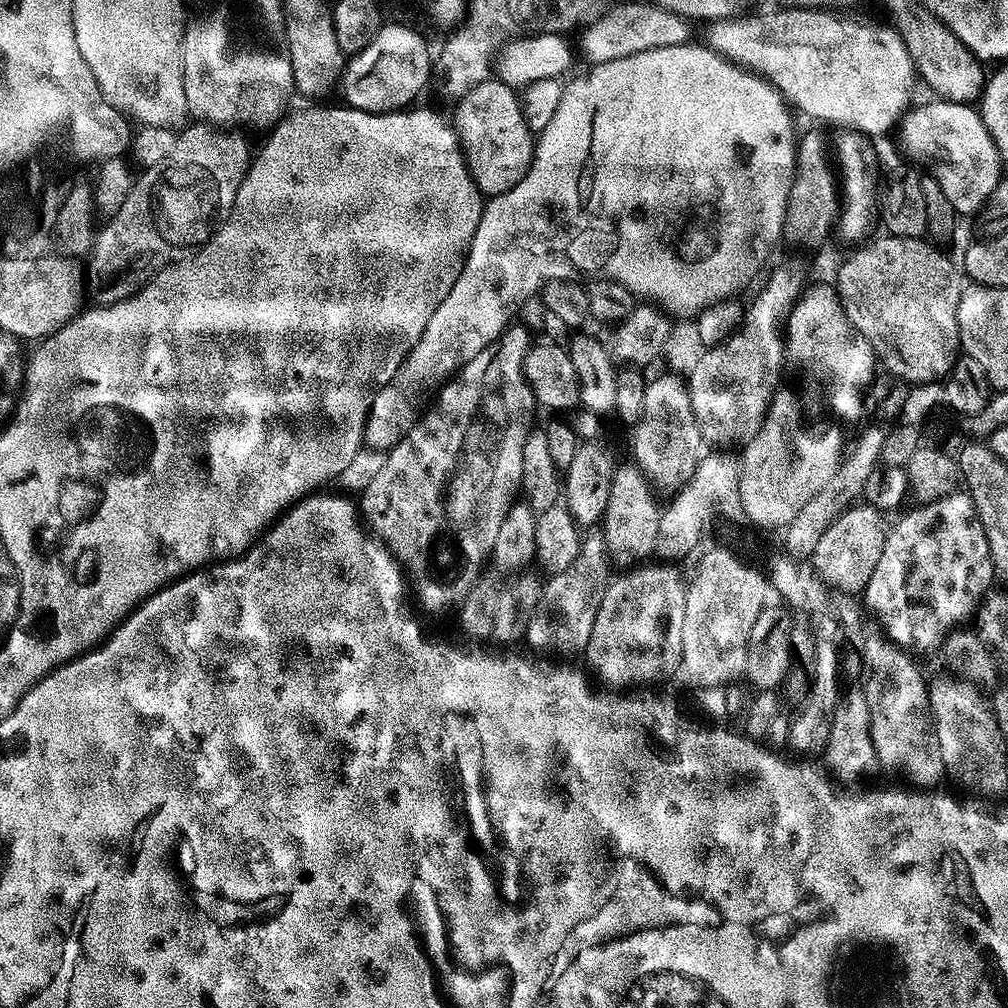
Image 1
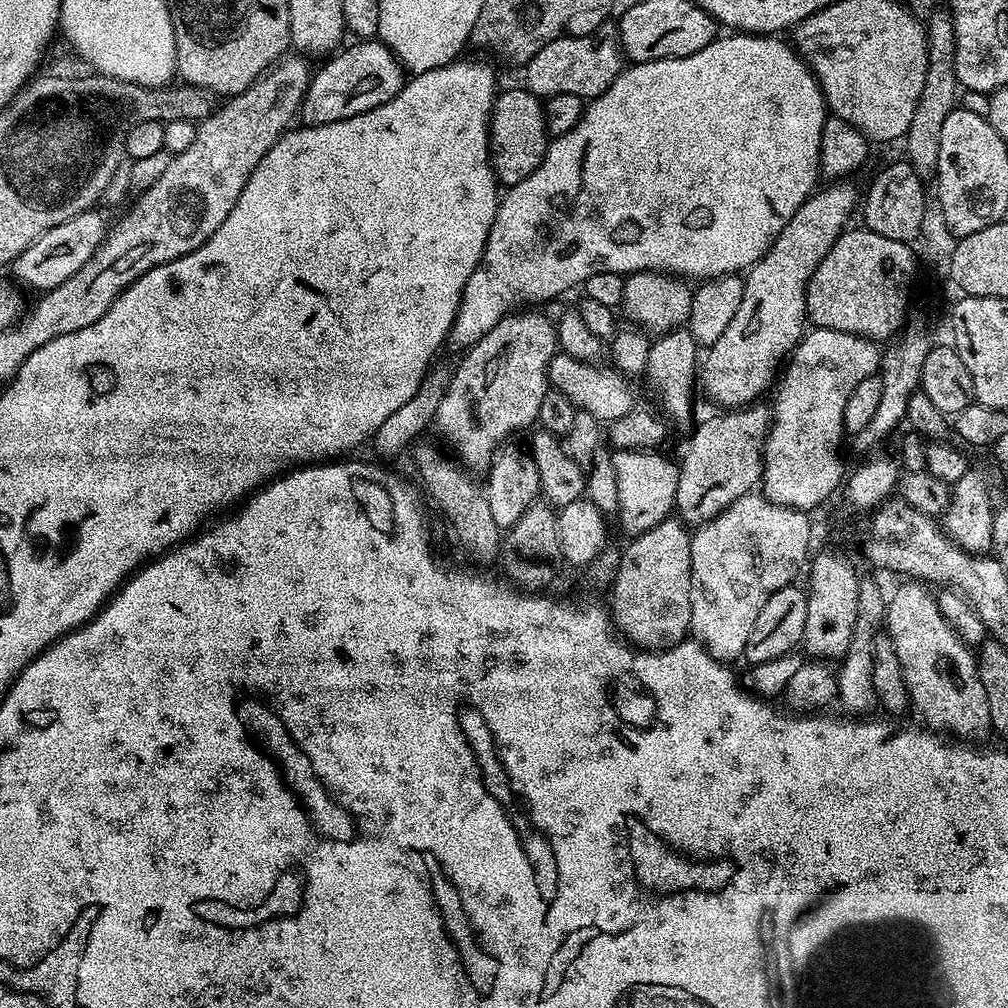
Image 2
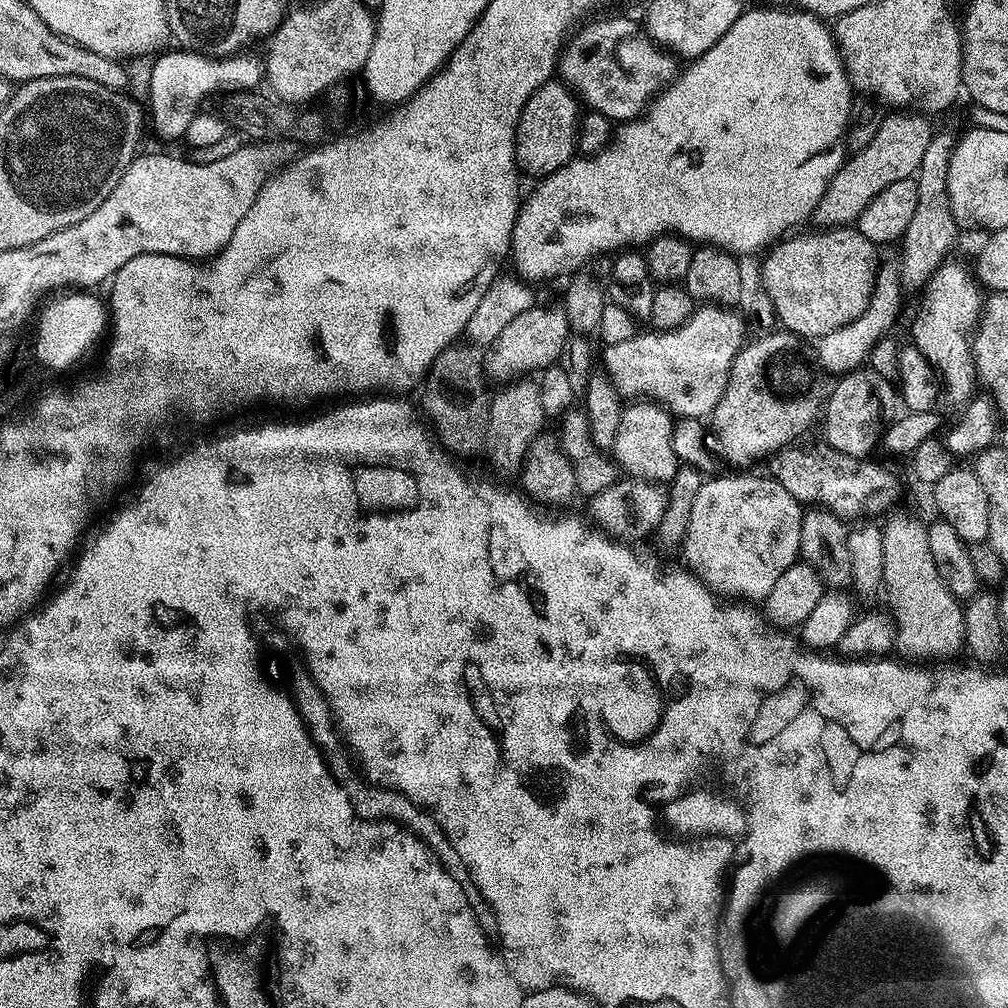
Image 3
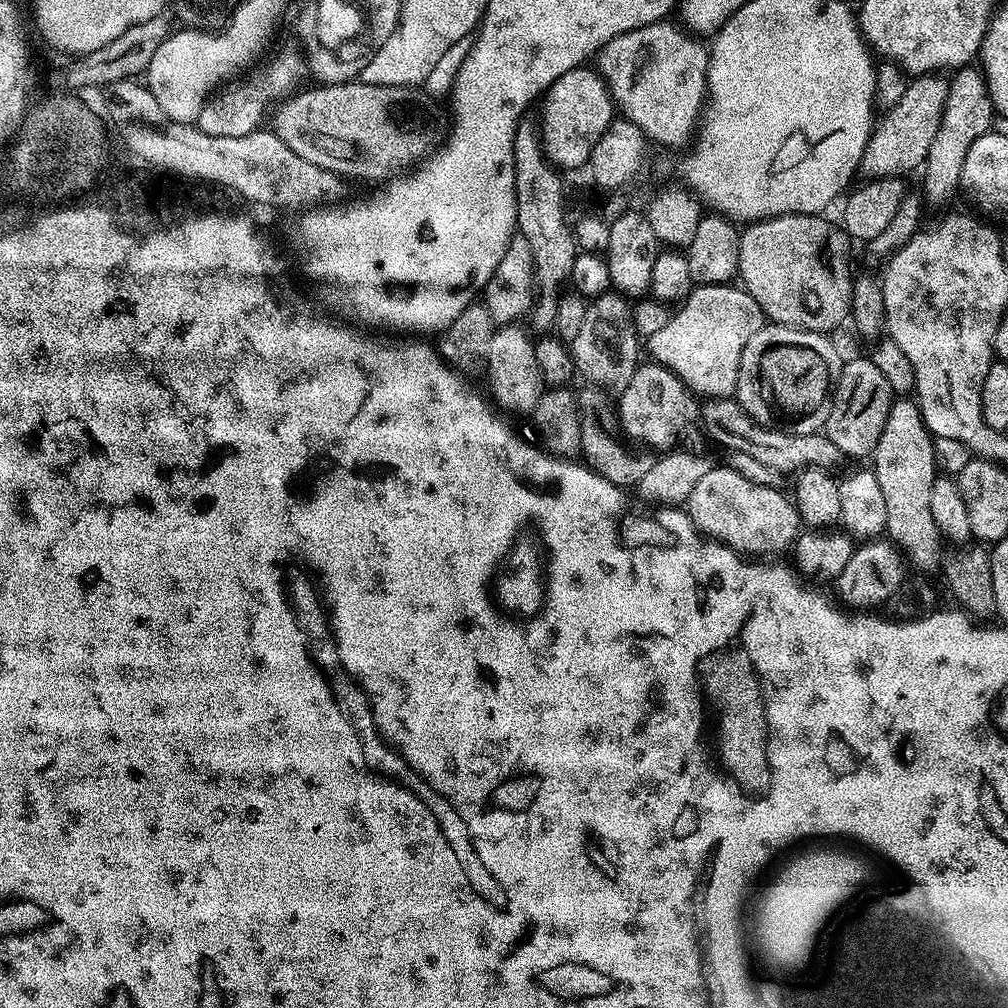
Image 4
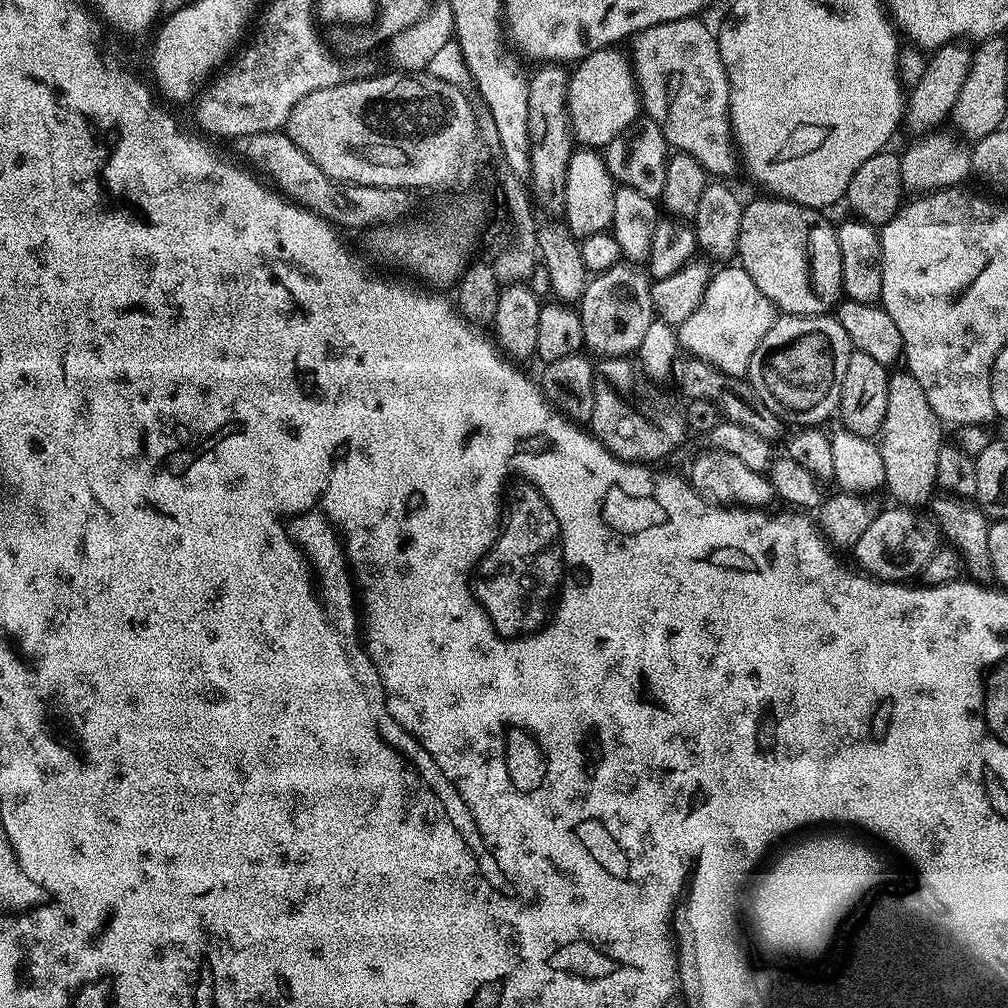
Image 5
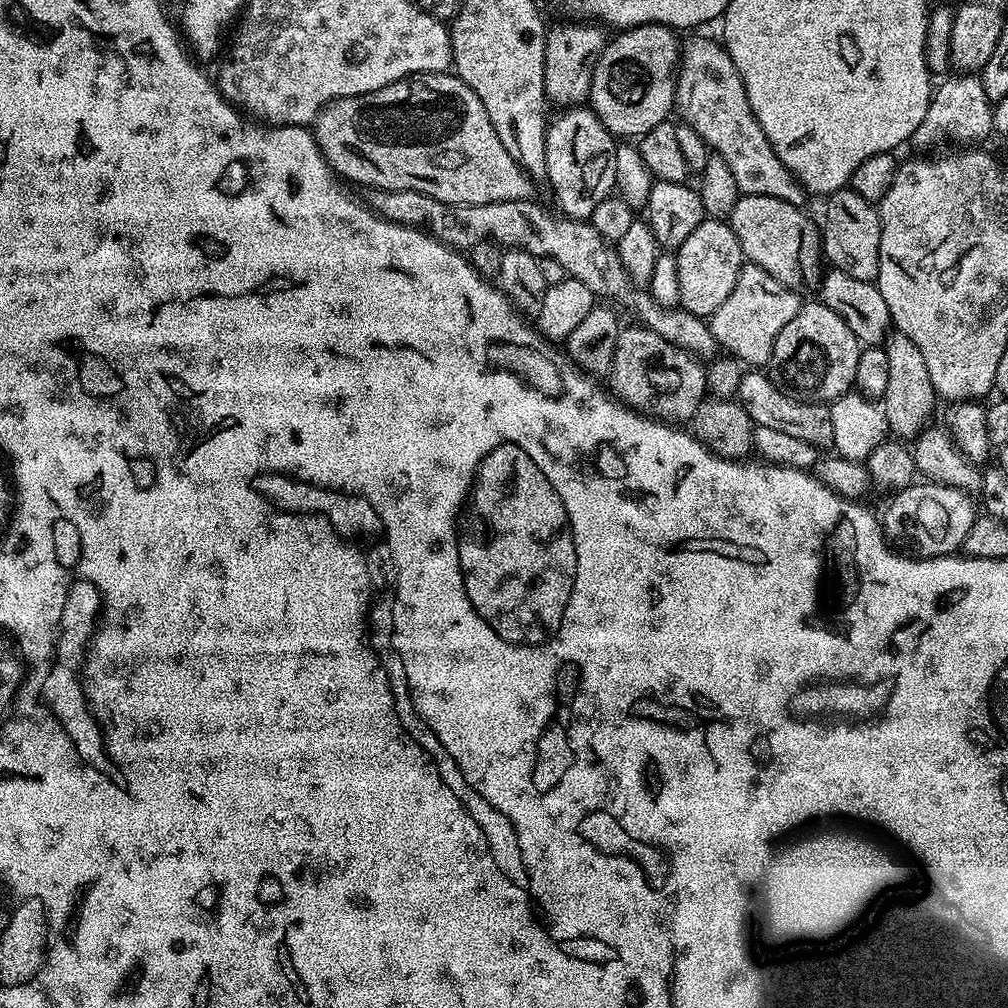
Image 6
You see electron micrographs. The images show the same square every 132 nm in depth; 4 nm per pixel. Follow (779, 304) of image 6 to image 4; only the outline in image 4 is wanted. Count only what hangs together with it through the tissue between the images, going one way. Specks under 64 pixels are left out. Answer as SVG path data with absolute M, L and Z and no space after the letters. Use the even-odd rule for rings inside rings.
M735 283L702 284L693 287L682 306L669 315L662 330L647 337L646 352L655 363L670 369L689 393L697 392L700 398L717 400L735 393L742 350L750 342L750 334L765 323L764 311L743 287Z

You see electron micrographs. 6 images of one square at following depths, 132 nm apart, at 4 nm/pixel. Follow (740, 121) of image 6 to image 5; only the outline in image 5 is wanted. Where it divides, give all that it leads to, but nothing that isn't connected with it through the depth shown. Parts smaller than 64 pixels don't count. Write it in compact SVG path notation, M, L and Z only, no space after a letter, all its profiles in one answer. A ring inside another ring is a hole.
M687 16L674 22L662 22L658 26L650 26L636 33L630 40L630 59L636 74L638 91L643 100L643 111L647 119L658 122L669 149L690 154L690 158L698 158L709 177L728 178L724 176L734 175L736 167L740 168L742 164L732 131L732 119L728 113L728 75L722 62L717 33L713 29L711 32L702 21L703 19L695 16Z

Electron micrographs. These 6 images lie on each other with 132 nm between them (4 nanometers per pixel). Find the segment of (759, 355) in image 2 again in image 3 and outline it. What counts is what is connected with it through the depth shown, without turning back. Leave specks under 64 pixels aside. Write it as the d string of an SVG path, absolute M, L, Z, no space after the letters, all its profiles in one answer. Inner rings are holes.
M896 110L891 113L893 116L885 115L878 126L878 134L862 150L851 153L840 165L834 178L830 178L830 186L826 186L826 194L814 206L811 223L817 229L827 230L829 228L847 228L859 221L862 210L870 206L870 201L886 186L893 182L902 182L915 177L916 171L920 169L922 157L926 155L926 146L930 146L934 135L934 128L931 128L925 117L908 116L907 111Z

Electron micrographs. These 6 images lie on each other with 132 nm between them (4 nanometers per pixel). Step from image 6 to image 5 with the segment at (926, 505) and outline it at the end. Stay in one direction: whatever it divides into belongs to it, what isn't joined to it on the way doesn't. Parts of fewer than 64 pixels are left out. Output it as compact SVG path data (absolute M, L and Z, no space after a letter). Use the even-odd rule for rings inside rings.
M912 506L885 507L870 522L870 527L858 538L854 549L855 563L859 571L873 576L875 580L893 582L912 582L923 573L926 562L942 547L942 536L938 525L931 515L919 516Z

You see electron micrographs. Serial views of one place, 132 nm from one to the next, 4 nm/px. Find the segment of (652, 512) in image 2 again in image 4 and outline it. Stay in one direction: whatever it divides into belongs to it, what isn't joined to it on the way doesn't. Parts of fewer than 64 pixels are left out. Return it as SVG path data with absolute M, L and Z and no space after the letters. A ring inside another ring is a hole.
M655 362L637 365L626 390L616 400L621 433L652 450L673 449L679 443L679 432L689 419L688 399L690 394L687 388L670 369Z

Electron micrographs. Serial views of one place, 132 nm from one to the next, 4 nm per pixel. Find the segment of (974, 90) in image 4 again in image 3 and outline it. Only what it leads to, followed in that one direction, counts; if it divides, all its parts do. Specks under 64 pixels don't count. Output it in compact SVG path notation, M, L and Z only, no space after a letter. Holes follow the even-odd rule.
M937 131L930 146L926 146L926 155L922 157L920 169L916 171L915 182L918 186L918 206L914 209L914 219L906 226L906 234L900 248L900 287L905 293L919 293L928 285L928 280L949 259L952 247L956 244L958 225L954 210L950 210L950 194L946 186L946 170L950 166L950 154L954 136L948 132Z

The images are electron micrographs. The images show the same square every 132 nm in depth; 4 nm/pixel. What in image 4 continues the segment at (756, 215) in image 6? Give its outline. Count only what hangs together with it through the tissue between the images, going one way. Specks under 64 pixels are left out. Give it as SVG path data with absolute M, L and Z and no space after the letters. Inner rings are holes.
M823 215L772 216L769 220L749 223L741 231L738 246L739 283L758 302L769 321L808 328L811 332L831 333L831 328L849 319L852 311L852 256L848 253L850 237L839 223L831 224Z

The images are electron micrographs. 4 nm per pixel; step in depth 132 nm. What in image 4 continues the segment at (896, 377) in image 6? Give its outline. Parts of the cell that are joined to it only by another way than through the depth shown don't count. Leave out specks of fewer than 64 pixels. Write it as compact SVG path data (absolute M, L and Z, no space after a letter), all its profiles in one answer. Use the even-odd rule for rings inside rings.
M912 398L893 399L889 417L882 429L877 448L870 457L871 467L878 478L878 486L882 486L882 495L886 501L886 536L900 549L905 561L912 564L920 572L932 572L941 567L945 559L945 541L942 539L938 526L934 526L934 517L930 510L930 492L934 490L934 482L938 475L934 462L934 437L924 425L920 413L920 405Z

